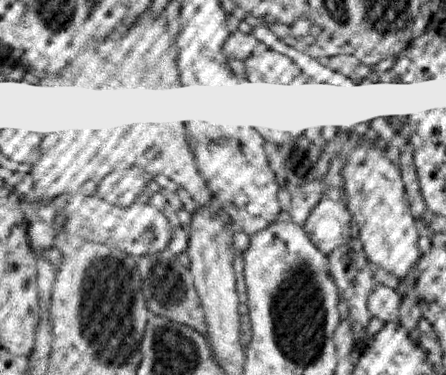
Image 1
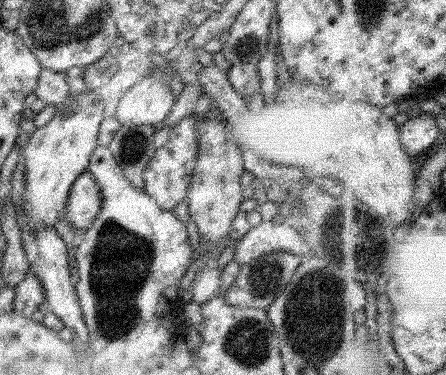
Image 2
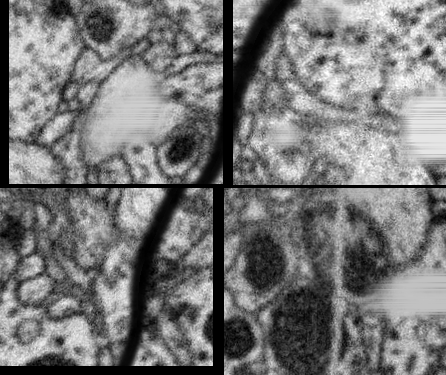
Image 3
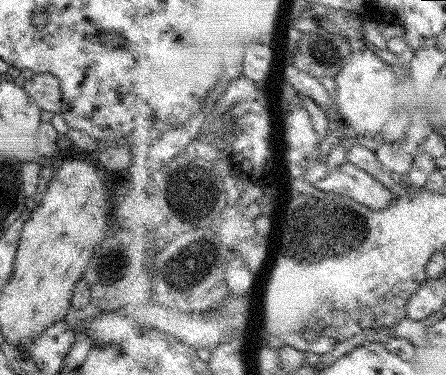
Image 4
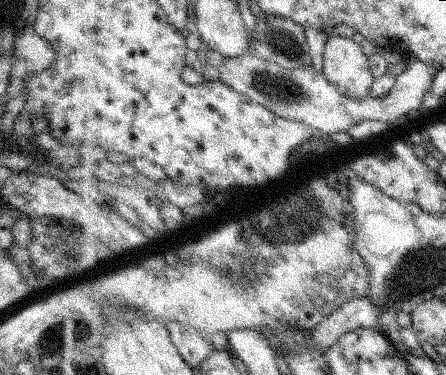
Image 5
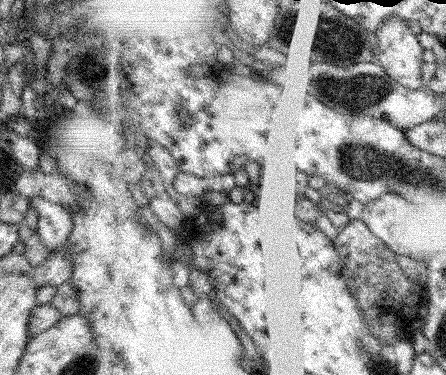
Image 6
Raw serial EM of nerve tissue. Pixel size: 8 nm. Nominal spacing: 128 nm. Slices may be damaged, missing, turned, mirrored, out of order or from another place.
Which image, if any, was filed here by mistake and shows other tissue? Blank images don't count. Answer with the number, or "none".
none

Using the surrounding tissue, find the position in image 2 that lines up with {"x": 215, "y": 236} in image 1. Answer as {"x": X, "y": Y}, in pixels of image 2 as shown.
{"x": 206, "y": 230}

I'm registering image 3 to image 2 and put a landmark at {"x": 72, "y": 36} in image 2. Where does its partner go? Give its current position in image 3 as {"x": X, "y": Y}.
{"x": 120, "y": 27}

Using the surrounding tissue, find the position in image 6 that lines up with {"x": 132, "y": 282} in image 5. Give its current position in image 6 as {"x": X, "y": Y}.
{"x": 178, "y": 323}

